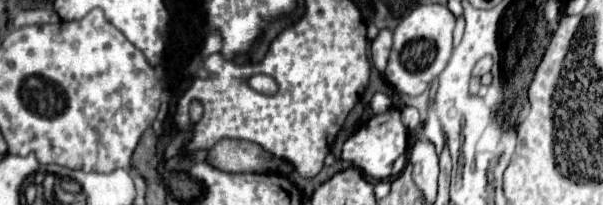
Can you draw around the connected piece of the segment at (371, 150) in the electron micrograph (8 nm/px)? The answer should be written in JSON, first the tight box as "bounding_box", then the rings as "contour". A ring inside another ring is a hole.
{"bounding_box":[341,107,407,179],"contour":[[[391,107],[387,113],[371,117],[355,135],[351,135],[345,141],[343,151],[341,151],[341,159],[343,161],[351,161],[365,175],[369,175],[373,179],[389,179],[391,177],[393,161],[401,153],[405,153],[405,149],[407,149],[407,129],[401,123],[399,111],[395,107]]]}

